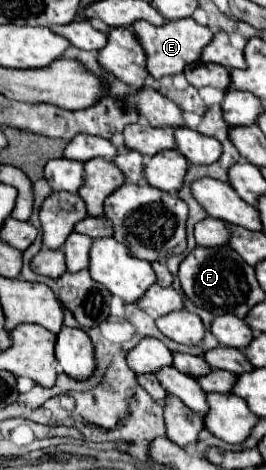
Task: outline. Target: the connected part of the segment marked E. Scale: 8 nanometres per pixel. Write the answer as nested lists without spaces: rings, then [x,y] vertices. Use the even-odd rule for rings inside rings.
[[[180,18],[174,22],[166,22],[164,26],[154,26],[150,22],[138,20],[134,24],[134,34],[138,36],[140,44],[144,46],[144,52],[148,56],[148,72],[152,74],[154,80],[160,80],[162,76],[172,76],[172,74],[182,74],[186,66],[198,64],[202,50],[210,44],[212,40],[212,30],[206,26],[200,26],[194,18]]]

